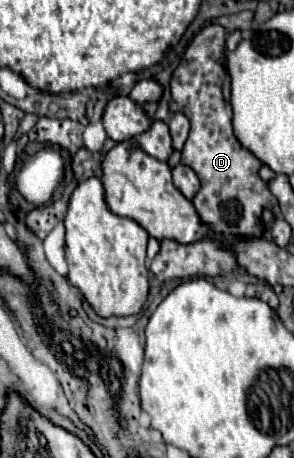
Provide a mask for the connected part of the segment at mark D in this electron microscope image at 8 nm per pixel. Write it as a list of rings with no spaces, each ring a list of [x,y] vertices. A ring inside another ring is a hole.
[[[221,24],[205,26],[185,50],[181,64],[175,68],[169,88],[171,112],[183,112],[191,122],[191,132],[181,150],[181,164],[193,168],[201,180],[201,190],[193,204],[205,224],[211,224],[217,234],[237,236],[263,236],[261,212],[273,208],[277,198],[261,180],[259,168],[263,166],[233,134],[231,106],[223,100],[221,84],[225,76],[225,28]]]

